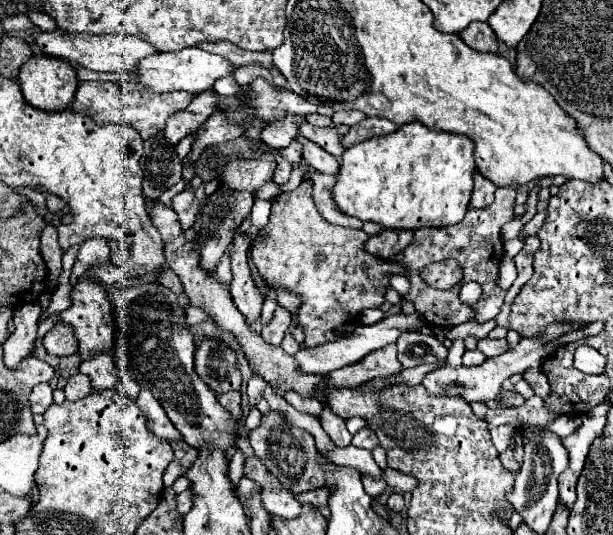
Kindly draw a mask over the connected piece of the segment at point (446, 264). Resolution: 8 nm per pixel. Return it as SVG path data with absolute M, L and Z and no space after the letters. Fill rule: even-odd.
M442 260L425 267L420 276L428 285L438 290L450 290L462 280L462 268L456 260Z

